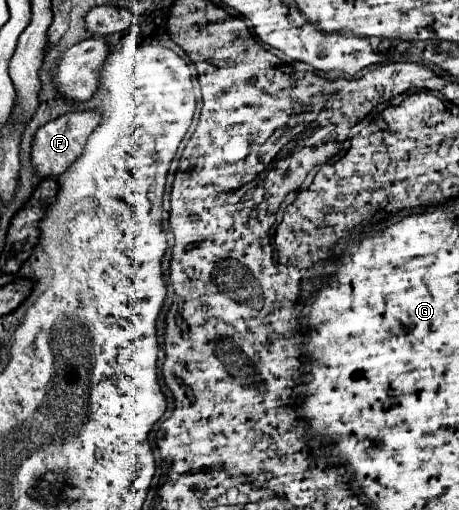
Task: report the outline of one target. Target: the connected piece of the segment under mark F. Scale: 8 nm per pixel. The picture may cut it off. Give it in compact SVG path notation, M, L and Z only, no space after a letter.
M72 112L72 114L64 114L48 124L44 124L32 142L32 164L34 164L34 172L38 178L50 178L50 176L58 176L62 172L66 172L70 168L70 164L82 154L84 144L90 136L90 132L98 126L100 118L96 112Z

